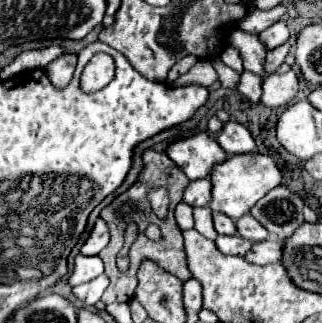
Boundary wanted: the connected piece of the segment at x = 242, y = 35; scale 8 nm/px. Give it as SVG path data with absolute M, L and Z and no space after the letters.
M230 32L230 40L226 40L226 44L232 48L238 48L244 62L244 70L262 76L266 46L260 42L258 36L246 34L246 32Z

